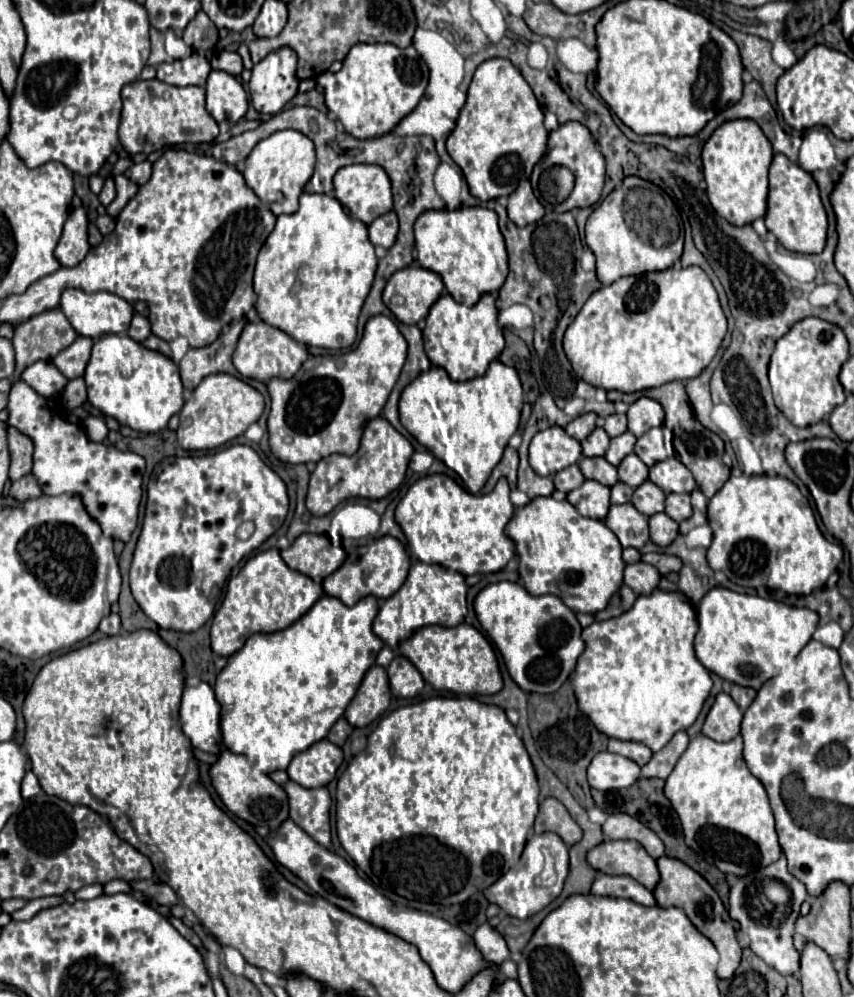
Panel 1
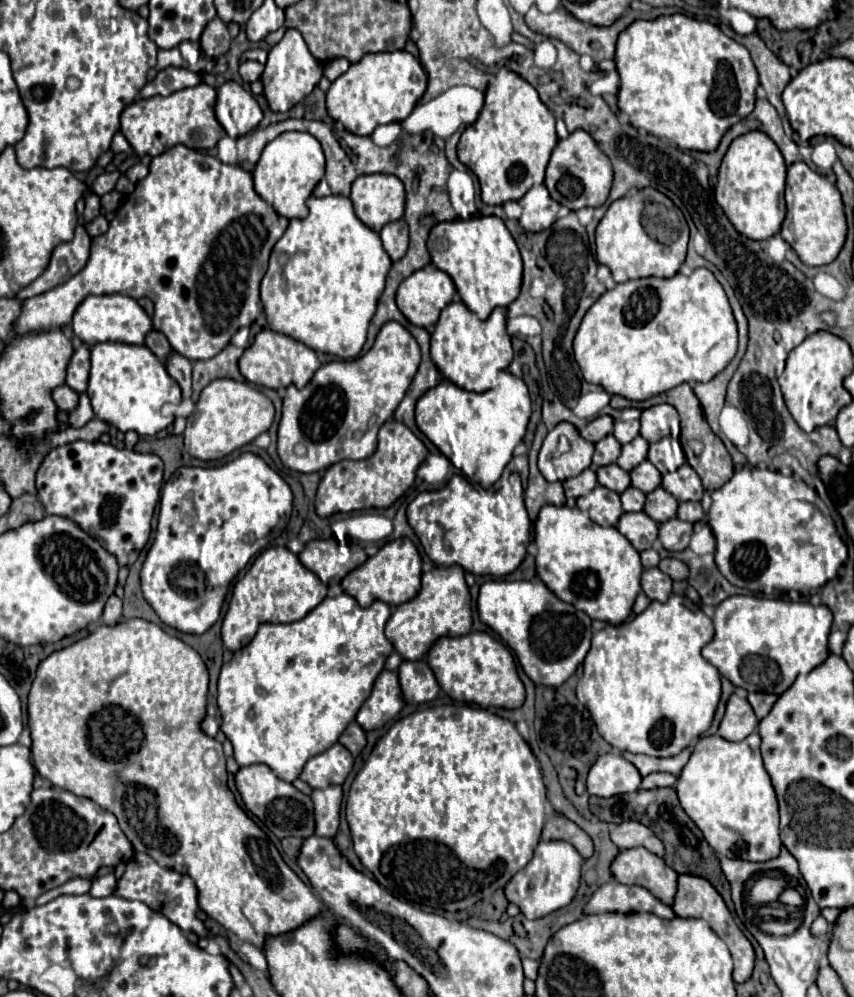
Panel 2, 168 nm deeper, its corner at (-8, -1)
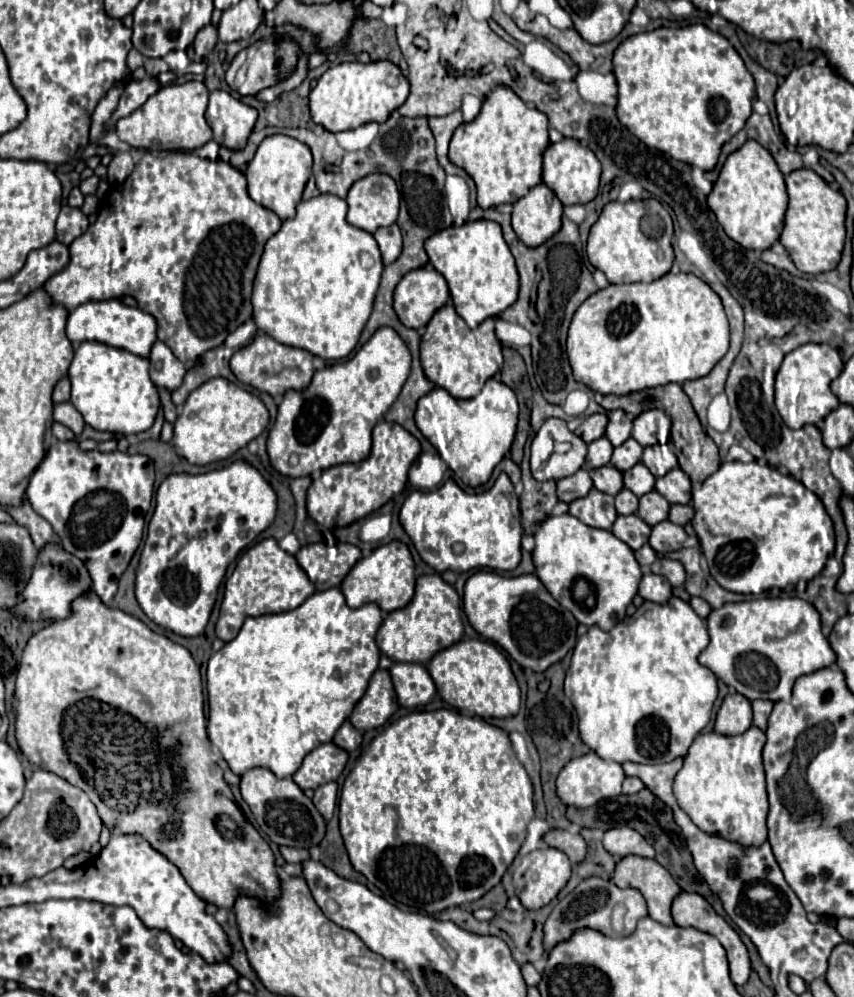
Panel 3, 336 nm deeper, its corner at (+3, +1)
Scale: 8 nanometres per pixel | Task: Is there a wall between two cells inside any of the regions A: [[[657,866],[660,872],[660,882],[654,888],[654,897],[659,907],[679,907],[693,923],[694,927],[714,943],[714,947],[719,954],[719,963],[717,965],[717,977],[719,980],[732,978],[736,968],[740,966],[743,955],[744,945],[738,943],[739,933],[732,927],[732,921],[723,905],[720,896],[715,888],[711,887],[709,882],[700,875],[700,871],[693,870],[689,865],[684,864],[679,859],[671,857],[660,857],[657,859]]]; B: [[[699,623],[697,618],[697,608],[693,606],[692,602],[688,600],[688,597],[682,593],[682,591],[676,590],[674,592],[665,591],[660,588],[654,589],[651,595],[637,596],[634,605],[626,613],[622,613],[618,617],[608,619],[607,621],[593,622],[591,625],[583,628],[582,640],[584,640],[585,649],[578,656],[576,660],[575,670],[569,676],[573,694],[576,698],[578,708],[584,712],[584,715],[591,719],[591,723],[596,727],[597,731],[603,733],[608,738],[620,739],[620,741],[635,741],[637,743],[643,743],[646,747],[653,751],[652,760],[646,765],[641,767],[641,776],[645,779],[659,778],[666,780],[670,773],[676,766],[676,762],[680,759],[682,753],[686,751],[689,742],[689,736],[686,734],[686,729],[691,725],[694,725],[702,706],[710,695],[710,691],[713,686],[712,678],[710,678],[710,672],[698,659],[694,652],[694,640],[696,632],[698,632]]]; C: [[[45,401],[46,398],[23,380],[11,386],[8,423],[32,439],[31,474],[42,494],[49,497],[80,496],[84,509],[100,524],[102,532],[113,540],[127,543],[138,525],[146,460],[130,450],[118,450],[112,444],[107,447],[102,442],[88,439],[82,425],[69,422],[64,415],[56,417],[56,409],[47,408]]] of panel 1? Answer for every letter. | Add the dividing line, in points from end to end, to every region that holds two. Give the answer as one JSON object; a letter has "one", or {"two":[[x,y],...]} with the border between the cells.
{"A":"one","B":{"two":[[685,730],[678,730],[660,750],[653,752]]},"C":"one"}

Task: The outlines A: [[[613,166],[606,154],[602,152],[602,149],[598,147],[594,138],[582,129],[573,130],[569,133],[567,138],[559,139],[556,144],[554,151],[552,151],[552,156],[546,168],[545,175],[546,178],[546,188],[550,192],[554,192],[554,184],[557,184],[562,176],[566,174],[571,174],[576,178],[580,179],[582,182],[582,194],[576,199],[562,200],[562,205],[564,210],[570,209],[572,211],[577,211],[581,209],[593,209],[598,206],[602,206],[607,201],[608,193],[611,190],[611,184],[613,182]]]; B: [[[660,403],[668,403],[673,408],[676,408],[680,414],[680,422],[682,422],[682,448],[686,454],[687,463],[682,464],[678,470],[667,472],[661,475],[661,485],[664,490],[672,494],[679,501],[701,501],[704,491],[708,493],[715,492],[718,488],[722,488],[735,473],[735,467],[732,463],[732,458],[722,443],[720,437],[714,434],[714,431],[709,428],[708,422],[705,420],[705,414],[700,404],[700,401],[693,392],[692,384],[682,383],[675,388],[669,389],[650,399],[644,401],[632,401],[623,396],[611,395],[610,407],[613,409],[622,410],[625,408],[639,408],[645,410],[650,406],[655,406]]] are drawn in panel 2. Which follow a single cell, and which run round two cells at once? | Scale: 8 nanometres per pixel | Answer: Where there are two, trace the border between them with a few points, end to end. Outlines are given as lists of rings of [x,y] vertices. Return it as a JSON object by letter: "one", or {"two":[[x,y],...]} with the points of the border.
{"A":"one","B":{"two":[[686,463],[695,471],[705,490]]}}

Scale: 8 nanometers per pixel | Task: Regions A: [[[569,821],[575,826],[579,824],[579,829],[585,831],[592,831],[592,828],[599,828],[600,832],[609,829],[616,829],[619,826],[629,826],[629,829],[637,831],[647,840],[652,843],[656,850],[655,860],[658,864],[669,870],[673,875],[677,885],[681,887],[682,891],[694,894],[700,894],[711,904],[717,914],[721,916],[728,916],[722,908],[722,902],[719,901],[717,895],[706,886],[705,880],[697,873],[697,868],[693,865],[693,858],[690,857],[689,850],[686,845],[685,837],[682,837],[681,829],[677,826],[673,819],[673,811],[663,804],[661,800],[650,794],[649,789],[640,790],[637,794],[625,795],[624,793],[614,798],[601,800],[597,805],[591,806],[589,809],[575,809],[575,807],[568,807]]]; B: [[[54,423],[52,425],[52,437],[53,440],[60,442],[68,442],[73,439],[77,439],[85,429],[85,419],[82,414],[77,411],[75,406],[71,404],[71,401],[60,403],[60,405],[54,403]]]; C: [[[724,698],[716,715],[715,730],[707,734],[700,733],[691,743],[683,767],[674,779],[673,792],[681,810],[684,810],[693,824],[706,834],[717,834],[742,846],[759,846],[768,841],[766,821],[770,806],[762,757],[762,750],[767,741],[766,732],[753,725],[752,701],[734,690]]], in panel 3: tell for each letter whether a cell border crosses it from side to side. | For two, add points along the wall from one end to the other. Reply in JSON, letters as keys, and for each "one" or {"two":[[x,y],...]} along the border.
{"A":"one","B":{"two":[[54,422],[66,425],[77,437]]},"C":{"two":[[752,725],[745,731],[734,735],[725,735],[714,731]]}}

